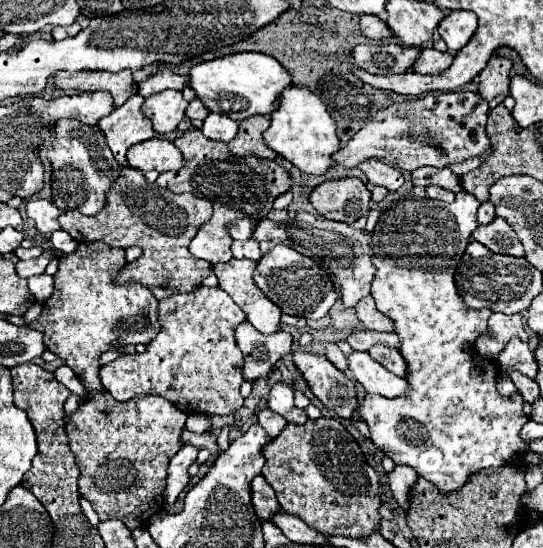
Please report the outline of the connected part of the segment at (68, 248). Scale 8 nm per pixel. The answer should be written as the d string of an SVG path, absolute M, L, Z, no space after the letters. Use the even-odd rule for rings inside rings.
M65 230L53 232L49 240L51 240L51 244L53 244L53 250L59 252L59 254L71 254L71 252L75 252L75 248L79 246Z

